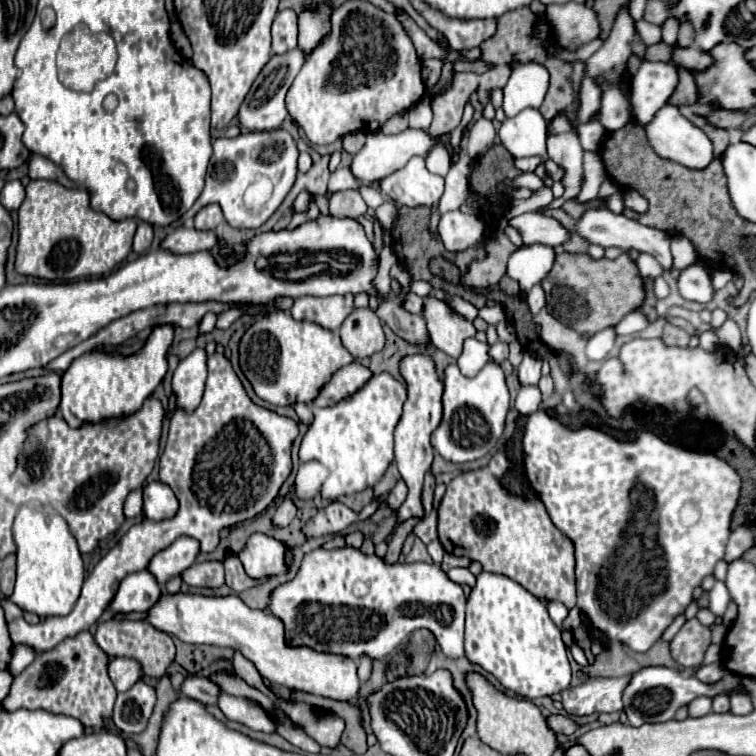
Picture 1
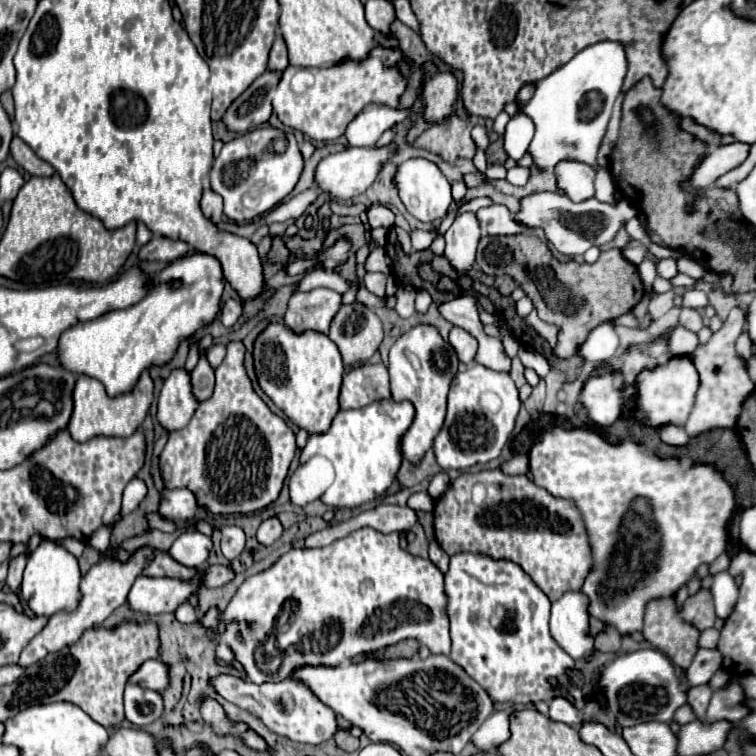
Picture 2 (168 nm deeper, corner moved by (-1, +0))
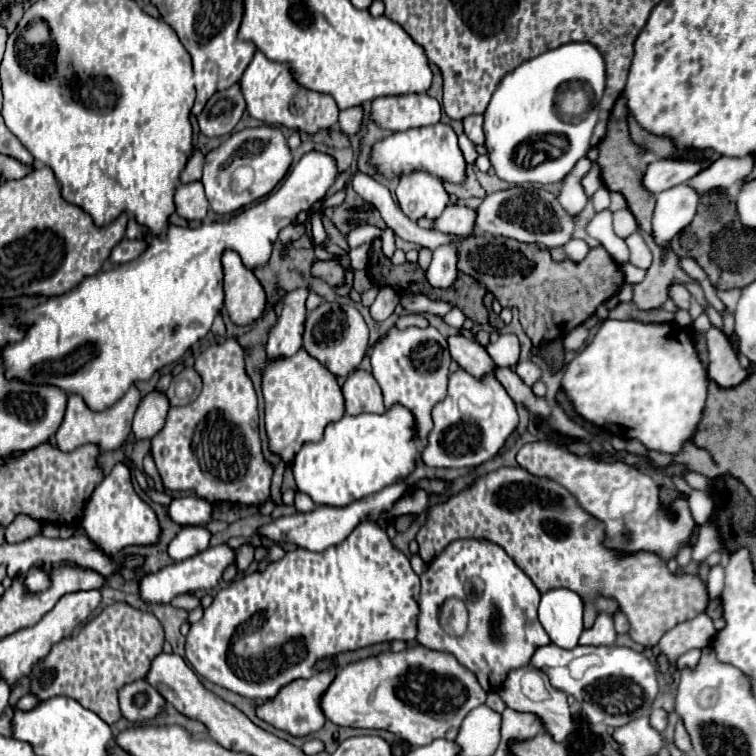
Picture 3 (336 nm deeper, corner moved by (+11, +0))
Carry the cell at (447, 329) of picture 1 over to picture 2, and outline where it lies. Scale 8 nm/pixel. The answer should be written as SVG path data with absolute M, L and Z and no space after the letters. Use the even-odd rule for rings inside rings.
M456 326L456 328L452 328L448 340L450 340L450 344L454 346L454 350L456 350L460 362L464 362L464 364L474 362L476 350L478 350L478 342L476 342L476 338L474 338L472 334L468 334L464 328L458 328L458 326Z

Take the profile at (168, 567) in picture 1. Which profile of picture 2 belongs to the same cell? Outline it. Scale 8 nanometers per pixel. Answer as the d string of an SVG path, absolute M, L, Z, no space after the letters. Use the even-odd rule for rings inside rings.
M198 530L184 532L176 538L176 542L170 548L170 554L174 560L188 568L198 568L208 560L208 554L212 550L212 538L204 536Z

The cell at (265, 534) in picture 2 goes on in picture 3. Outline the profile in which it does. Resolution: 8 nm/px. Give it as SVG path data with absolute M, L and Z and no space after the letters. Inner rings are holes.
M242 544L242 546L238 548L238 556L236 556L238 570L244 572L244 570L250 566L252 560L254 560L254 546L252 546L252 544Z

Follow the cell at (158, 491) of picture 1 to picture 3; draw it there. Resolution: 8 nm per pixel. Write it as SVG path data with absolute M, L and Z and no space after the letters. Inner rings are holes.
M192 496L172 498L172 502L168 504L168 514L180 526L206 524L212 518L212 504L196 496L194 498Z

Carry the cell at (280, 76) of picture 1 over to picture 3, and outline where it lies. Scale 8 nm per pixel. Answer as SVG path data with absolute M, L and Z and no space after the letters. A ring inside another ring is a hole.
M234 84L222 92L216 92L202 114L198 116L200 132L206 136L224 136L234 130L246 112L246 102L240 90L240 84Z

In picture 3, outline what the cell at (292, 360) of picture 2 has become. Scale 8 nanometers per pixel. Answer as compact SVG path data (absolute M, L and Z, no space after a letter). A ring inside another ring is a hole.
M300 348L292 358L266 360L262 368L262 394L266 404L266 432L270 450L278 452L284 462L292 464L294 454L306 442L318 442L326 424L344 416L344 400L334 374L328 374L316 358Z

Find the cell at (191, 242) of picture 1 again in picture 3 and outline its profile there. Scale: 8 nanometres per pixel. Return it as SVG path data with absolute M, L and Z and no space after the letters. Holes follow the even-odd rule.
M124 238L124 240L112 250L110 260L112 260L114 264L132 262L132 258L138 258L146 248L148 248L148 242L146 242L146 240L128 240L128 238Z

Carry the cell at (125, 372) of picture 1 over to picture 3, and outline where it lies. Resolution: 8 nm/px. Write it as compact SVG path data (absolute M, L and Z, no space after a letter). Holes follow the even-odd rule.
M130 386L130 390L124 394L124 398L120 398L112 408L104 410L104 412L92 412L84 398L80 398L80 394L70 394L68 396L68 408L66 408L66 416L56 432L56 444L60 450L64 452L70 452L82 444L88 444L88 442L94 442L94 444L100 444L102 450L116 450L120 448L120 444L128 438L130 430L132 430L132 418L134 418L134 412L140 404L142 396L138 392L136 386Z

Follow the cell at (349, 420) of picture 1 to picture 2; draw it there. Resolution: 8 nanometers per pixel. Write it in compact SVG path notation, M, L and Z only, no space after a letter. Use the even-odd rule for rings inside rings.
M380 400L380 402L372 402L358 410L340 410L326 434L312 434L300 454L300 462L308 462L312 456L324 456L334 464L334 470L336 470L336 482L320 496L320 500L332 508L356 508L382 496L390 488L390 484L396 480L398 468L402 464L400 440L404 432L410 428L412 420L414 420L412 402Z

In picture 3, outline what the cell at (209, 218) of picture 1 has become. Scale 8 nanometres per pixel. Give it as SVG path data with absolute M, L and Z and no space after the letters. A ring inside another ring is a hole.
M190 182L190 184L180 184L176 188L176 212L190 220L198 222L206 218L208 212L208 200L202 188L202 182Z

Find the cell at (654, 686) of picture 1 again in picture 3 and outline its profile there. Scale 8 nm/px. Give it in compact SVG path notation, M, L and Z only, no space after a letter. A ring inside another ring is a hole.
M548 644L536 650L530 664L536 670L548 674L554 688L572 694L582 704L582 712L590 724L606 724L618 728L634 718L642 718L650 714L650 708L660 690L656 666L642 652L632 648L576 646L574 650L562 650L554 644Z

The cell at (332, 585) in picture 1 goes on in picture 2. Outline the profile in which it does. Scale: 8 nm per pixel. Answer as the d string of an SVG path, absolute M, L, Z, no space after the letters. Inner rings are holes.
M360 528L352 534L348 534L346 538L340 538L340 540L334 540L332 544L328 546L322 546L322 548L312 548L312 550L290 550L286 554L282 554L270 568L246 578L242 582L242 586L236 590L236 594L232 596L232 600L228 602L226 610L222 612L222 622L224 622L224 632L220 634L220 640L226 642L230 646L230 650L234 652L234 658L242 664L244 668L244 674L246 674L246 680L252 682L252 684L264 684L264 682L282 682L286 678L292 676L294 670L302 668L302 666L340 666L344 660L350 660L352 656L358 656L358 654L366 654L366 652L374 652L374 650L380 650L380 648L386 648L390 644L396 644L400 640L406 640L406 638L414 638L418 640L420 644L428 646L432 654L448 654L450 650L450 634L448 634L448 616L444 614L444 574L430 562L430 560L424 560L420 556L412 556L410 552L402 550L400 544L398 544L398 534L392 532L392 534L382 534L374 528ZM286 602L296 602L296 620L292 622L290 630L284 634L284 642L280 644L280 638L276 638L276 646L266 646L268 638L274 638L274 624L282 612L282 606Z

